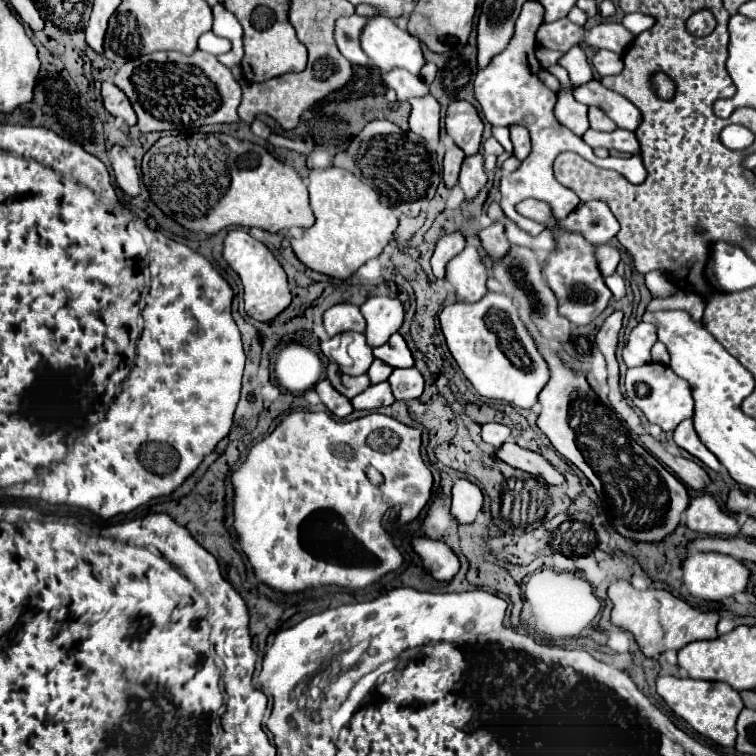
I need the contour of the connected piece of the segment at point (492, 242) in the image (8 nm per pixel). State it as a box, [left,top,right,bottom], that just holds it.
[480,222,512,264]

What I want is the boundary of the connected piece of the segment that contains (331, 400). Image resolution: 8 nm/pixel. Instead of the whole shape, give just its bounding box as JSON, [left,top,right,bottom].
[314,380,354,418]

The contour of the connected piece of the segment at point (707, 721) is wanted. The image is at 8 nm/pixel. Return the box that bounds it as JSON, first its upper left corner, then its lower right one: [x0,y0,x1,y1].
[656,676,744,746]

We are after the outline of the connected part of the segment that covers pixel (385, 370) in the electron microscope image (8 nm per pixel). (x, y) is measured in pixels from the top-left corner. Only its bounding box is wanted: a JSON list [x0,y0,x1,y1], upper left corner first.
[366,358,392,384]

